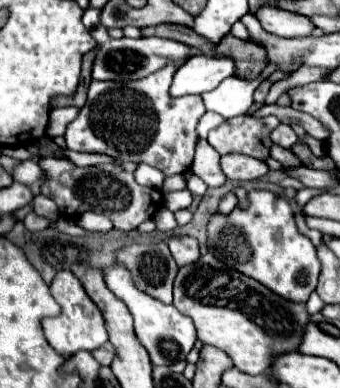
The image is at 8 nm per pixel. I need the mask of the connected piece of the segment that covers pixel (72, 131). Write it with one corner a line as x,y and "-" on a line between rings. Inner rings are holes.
169,62
159,72
141,78
141,80
129,80
129,82
97,82
93,80
89,84
87,92
87,104
79,110
79,116
67,126
65,140
69,150
77,152
101,152
107,154
119,162
145,162
149,166
159,168
165,176
183,174
193,164
193,152
197,144
197,122
205,114
205,106
201,96
179,96
173,98
169,94
173,74
177,68
183,66
183,62

